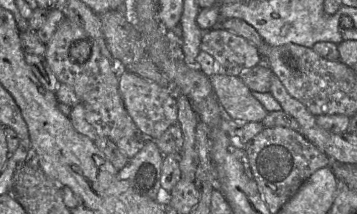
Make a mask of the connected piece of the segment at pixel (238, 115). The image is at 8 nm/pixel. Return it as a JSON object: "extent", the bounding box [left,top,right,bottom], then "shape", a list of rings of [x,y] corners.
{"extent":[209,73,268,122],"shape":[[[216,73],[209,78],[218,102],[231,119],[261,122],[268,114],[238,76]]]}

